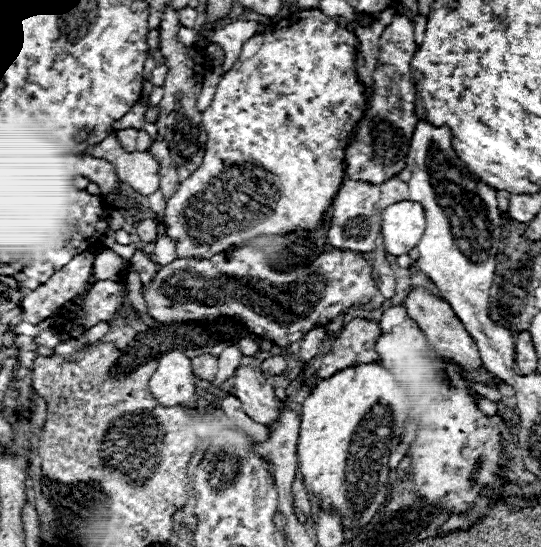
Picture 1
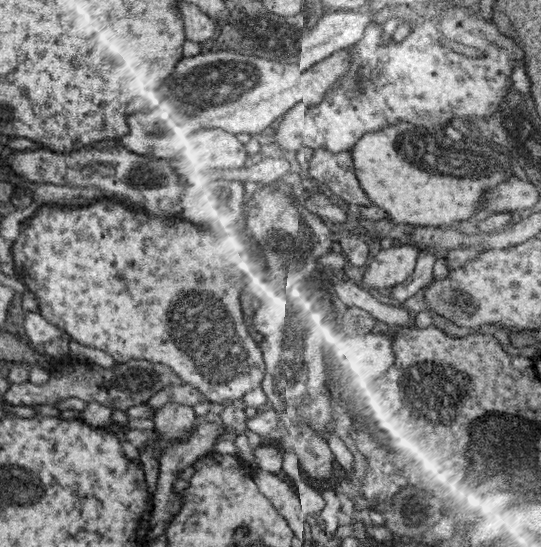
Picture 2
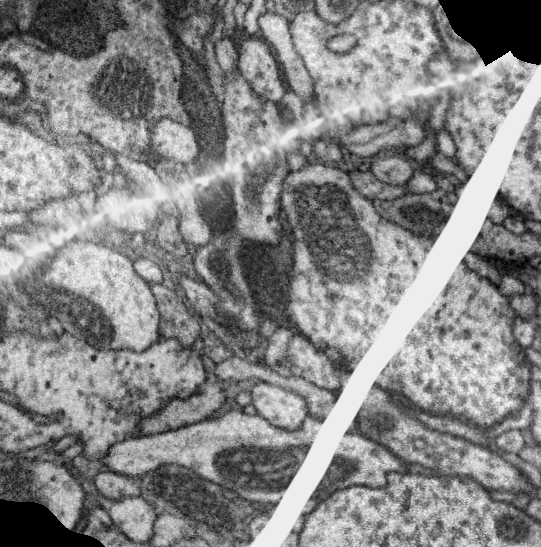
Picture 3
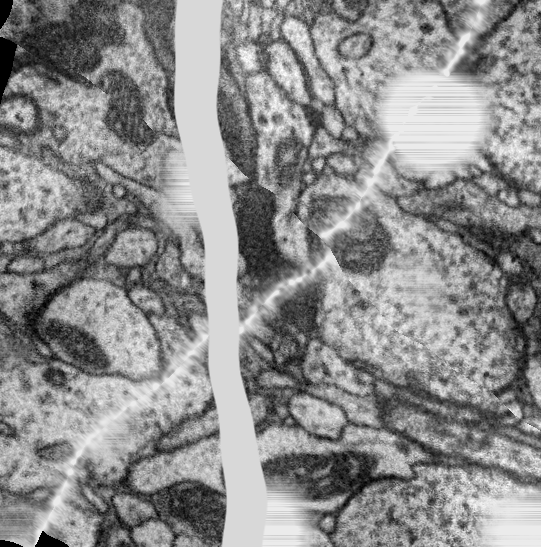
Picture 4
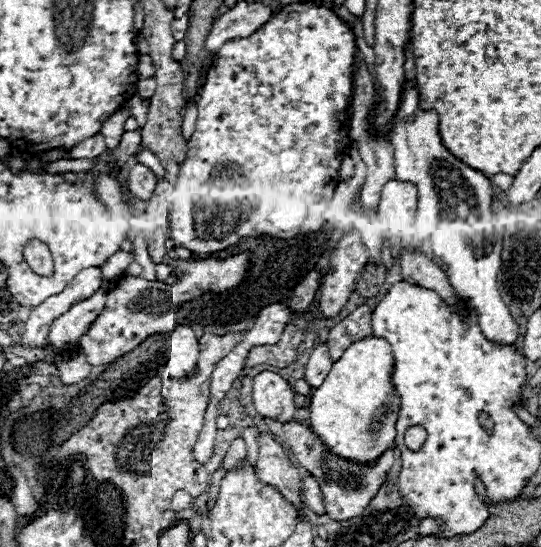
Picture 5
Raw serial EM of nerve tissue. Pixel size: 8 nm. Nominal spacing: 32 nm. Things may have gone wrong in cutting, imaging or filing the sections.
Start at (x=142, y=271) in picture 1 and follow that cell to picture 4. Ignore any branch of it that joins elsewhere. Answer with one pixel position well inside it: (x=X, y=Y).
(x=322, y=146)

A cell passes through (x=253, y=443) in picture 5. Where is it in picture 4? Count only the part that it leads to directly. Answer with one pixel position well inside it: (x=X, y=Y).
(x=98, y=222)

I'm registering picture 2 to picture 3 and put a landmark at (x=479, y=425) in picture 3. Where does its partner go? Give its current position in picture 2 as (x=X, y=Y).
(x=53, y=204)

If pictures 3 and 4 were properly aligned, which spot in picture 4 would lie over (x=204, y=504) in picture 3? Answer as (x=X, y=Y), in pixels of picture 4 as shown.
(x=215, y=519)

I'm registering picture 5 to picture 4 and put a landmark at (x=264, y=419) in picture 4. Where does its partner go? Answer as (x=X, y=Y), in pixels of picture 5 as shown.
(x=429, y=260)

